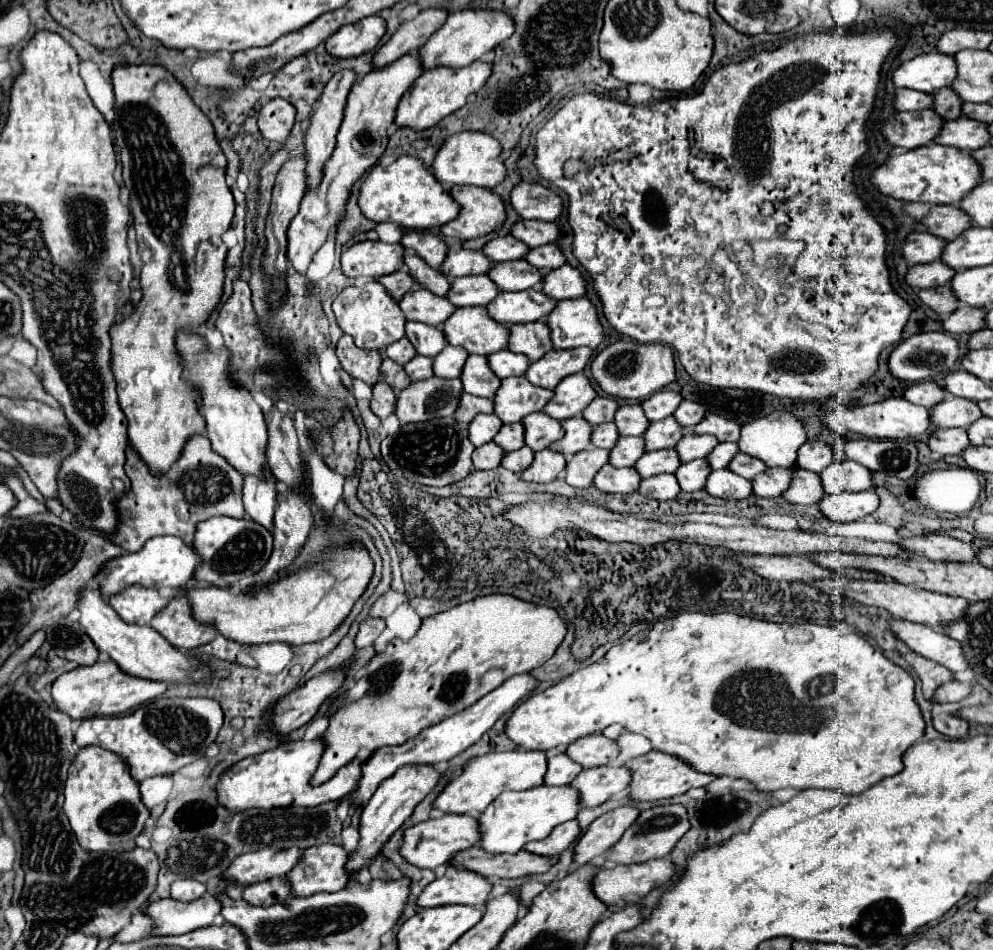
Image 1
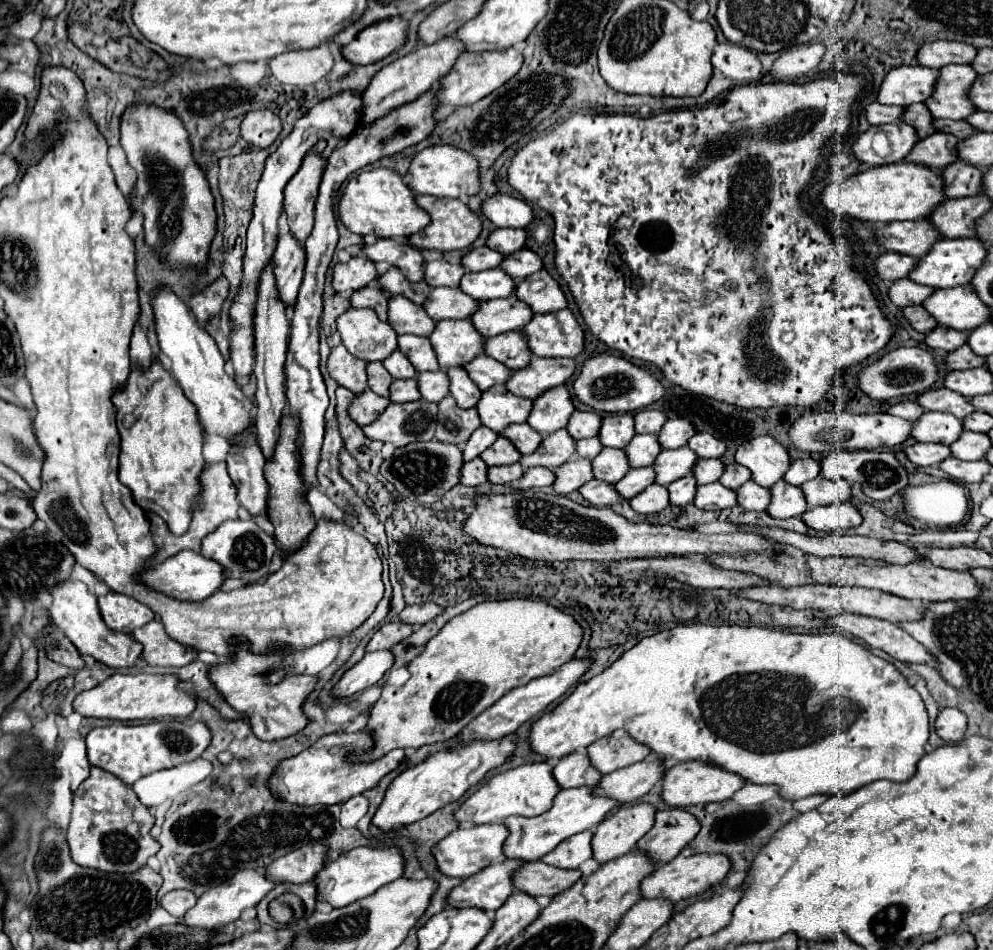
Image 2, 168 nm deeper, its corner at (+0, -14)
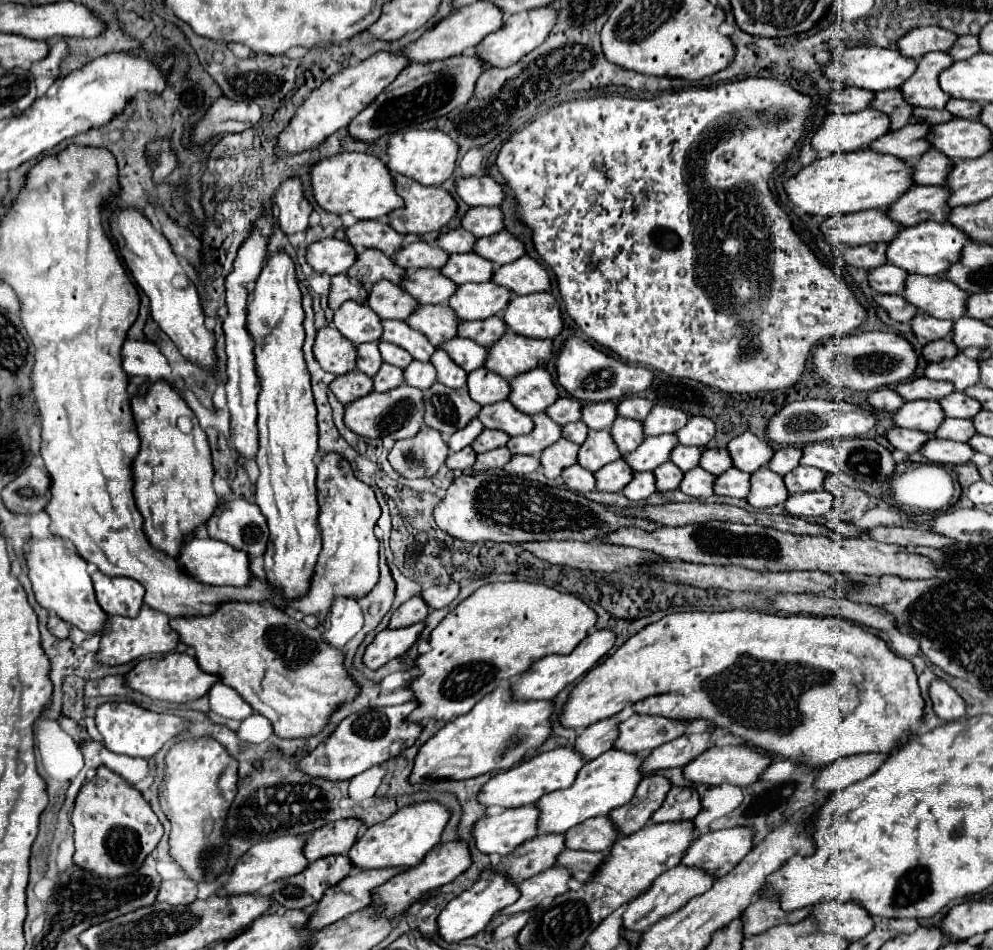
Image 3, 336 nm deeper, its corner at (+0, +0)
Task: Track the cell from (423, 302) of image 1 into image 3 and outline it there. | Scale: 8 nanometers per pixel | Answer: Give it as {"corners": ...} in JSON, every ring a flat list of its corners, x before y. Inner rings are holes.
{"corners":[[381,280,377,282,377,286,373,286,367,304,383,320,407,320,419,308,419,302,411,294,407,294,399,284,393,284,389,280]]}

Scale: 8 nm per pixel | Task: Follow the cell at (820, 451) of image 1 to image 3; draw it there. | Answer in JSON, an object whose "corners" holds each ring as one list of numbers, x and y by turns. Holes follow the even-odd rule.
{"corners":[[787,446,787,448,781,448,775,452,775,456,771,458,769,462,769,468,777,474,789,474,793,468,799,466,799,460,801,460,801,454,803,450,797,448,797,446]]}

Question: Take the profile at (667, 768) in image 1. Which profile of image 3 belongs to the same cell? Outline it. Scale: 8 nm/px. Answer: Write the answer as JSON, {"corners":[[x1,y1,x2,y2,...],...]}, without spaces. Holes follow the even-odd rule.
{"corners":[[721,746,721,748,709,748,703,754,699,754,695,760,691,760,683,768,685,780,693,784,707,784,707,786,719,786,719,784,735,784,735,786,749,786,757,782,761,772,771,764,771,758,755,748,749,746]]}

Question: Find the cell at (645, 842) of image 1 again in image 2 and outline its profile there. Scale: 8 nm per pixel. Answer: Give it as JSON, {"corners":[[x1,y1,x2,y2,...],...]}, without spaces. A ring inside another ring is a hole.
{"corners":[[683,808,661,810,653,828,639,840,637,848,647,852,659,864,675,858,699,832,697,818]]}

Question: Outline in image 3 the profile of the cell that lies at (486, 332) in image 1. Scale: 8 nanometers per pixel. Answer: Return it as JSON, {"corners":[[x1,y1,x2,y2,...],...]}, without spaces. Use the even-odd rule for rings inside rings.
{"corners":[[449,304,441,306,419,306,407,320,407,324,423,332,433,346,441,346,447,340,457,338,459,318]]}

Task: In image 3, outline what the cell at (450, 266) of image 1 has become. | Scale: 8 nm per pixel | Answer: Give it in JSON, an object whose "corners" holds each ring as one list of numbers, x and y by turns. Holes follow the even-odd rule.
{"corners":[[427,242,407,244,395,256,395,262,405,270,421,270,421,268,441,270,447,260,449,260,449,254,445,250,441,250,439,246,431,246]]}

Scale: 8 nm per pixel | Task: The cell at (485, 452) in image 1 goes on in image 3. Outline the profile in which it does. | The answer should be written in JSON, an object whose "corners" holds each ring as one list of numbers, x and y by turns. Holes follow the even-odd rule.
{"corners":[[467,446,465,450,461,450,461,452,457,452,457,454,451,454,449,458,447,458,447,468,451,468,451,470,469,470,469,468,473,468,473,464,475,464,475,450,471,448,471,446]]}

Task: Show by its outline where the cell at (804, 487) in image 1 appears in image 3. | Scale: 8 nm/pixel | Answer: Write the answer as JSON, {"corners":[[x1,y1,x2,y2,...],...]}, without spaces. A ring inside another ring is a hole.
{"corners":[[767,466,757,470,751,476,751,486,753,490,749,492,747,502,753,508,771,508,777,504,785,504,789,498,789,490,785,486,785,480,781,474,775,474,773,470,769,470]]}

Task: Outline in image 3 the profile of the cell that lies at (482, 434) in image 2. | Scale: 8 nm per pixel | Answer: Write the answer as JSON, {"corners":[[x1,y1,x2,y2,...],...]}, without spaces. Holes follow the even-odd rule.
{"corners":[[473,418,473,420,469,422,469,426,457,430,457,432,447,440,449,450,459,452,459,450,463,450,465,446,471,446,473,440,475,440,483,430,485,430,485,426,479,422,479,418]]}

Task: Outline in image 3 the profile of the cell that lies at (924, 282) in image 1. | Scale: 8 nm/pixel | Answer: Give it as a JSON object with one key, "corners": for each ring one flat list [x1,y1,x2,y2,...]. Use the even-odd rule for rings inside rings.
{"corners":[[883,264,869,272,869,284,879,294,899,294,905,288,907,276,909,274,905,274,905,270,901,270,899,266]]}

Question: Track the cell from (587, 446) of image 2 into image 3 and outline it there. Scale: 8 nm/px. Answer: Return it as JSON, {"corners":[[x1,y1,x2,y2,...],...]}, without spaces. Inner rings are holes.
{"corners":[[573,422,573,424,565,424,563,426,563,438,567,438,567,440,571,440,571,442,577,442,579,446,585,442,585,438,587,438,587,434,589,434,589,428,585,426,585,422]]}

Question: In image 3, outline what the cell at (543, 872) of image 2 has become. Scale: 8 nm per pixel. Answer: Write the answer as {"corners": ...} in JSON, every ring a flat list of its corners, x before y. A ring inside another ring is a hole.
{"corners":[[563,850,557,856,555,866,563,866,571,872,571,876,579,882,585,882,593,876,595,868,603,862,607,854,605,852,573,852,573,850]]}

